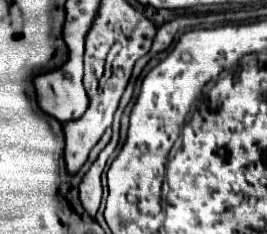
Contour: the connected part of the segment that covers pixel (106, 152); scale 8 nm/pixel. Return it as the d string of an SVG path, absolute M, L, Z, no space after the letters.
M145 55L143 59L139 59L139 61L135 63L133 77L131 77L131 81L129 81L129 85L127 85L127 89L125 89L125 95L123 95L123 99L121 99L121 105L119 105L117 115L115 115L115 121L113 121L113 137L111 137L111 143L99 153L99 157L95 159L95 163L91 165L91 169L85 173L83 181L81 181L81 185L79 185L81 203L83 203L83 207L85 207L85 211L87 211L89 215L95 215L97 209L99 209L99 203L101 203L101 173L103 173L103 169L105 169L107 159L111 157L111 153L113 153L115 147L117 147L117 139L119 139L119 119L121 119L121 113L123 113L125 105L129 103L129 99L131 99L131 95L133 95L135 79L139 77L141 69L145 67L145 63L147 63L149 59L151 59L151 55Z

